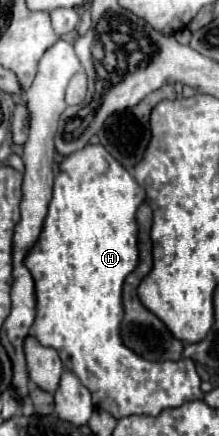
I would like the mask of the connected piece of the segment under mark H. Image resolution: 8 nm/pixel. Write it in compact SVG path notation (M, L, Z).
M87 145L75 153L71 153L69 157L63 159L61 167L59 167L59 175L55 177L55 185L53 185L53 199L49 203L49 211L47 211L47 219L43 225L43 231L37 239L37 243L31 247L31 251L25 257L25 267L31 271L33 279L35 279L35 295L37 295L37 317L35 323L31 327L31 335L45 347L53 347L59 357L63 359L63 365L67 371L75 373L79 377L79 381L91 391L93 395L93 405L97 409L107 411L109 415L113 415L115 419L127 417L127 415L159 415L163 409L171 409L171 407L181 407L187 401L195 401L195 399L203 399L203 391L201 391L201 379L195 371L195 365L191 359L179 359L179 361L147 361L141 355L137 355L133 349L129 349L123 343L121 337L121 321L123 321L123 301L121 301L121 293L123 293L123 281L125 277L137 267L137 259L139 259L139 249L137 249L137 219L135 213L139 209L139 205L145 201L145 191L143 187L137 185L137 181L127 173L125 167L121 167L101 145Z

